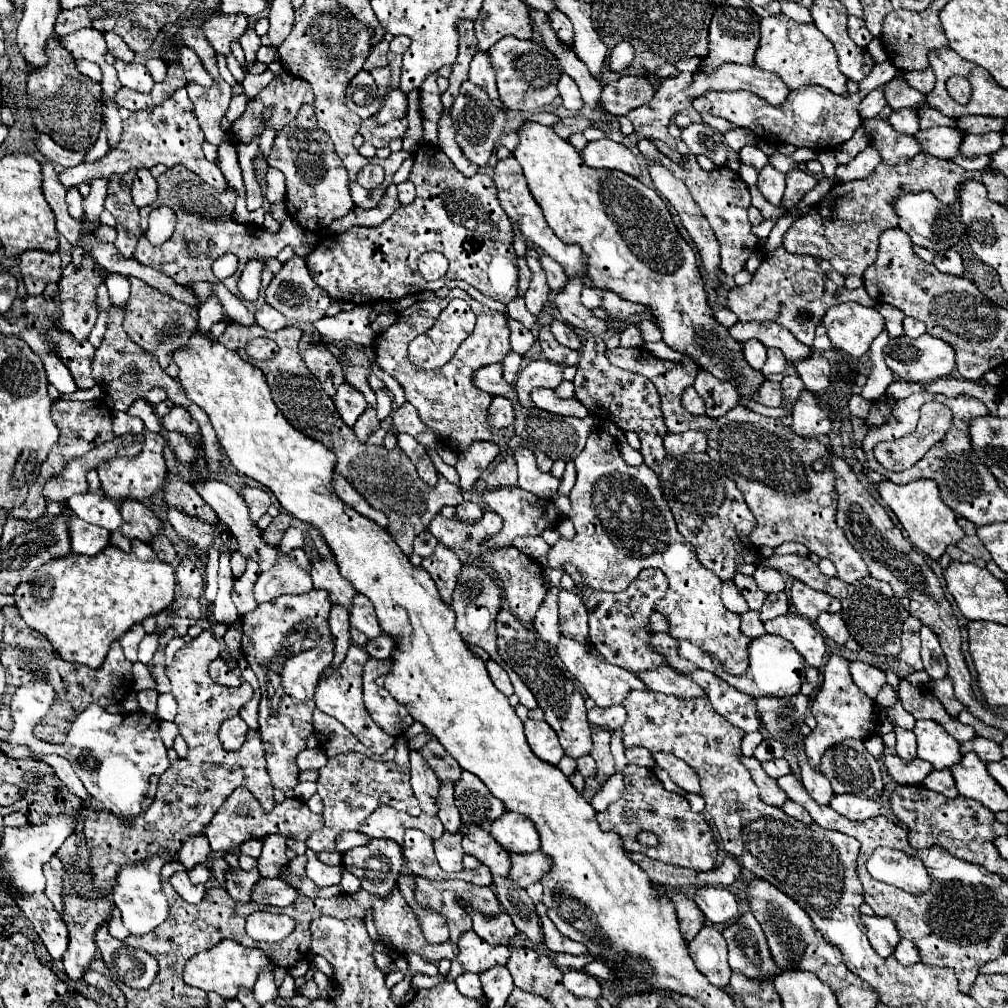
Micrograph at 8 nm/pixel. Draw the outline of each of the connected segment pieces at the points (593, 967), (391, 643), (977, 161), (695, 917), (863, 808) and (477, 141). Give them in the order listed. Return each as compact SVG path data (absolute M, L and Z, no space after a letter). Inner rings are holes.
M594 961L590 965L584 967L586 973L590 973L596 979L604 979L604 981L614 981L614 971L610 971L610 967L606 967L602 961Z
M380 635L366 643L366 651L374 659L390 659L390 653L394 651L394 647L396 647L396 641L388 635Z
M958 155L958 157L954 157L952 161L958 163L960 167L964 167L966 171L982 171L982 169L988 167L990 159L992 159L990 155L978 155L978 157L974 157L974 159L962 159L962 157Z
M654 883L658 887L658 891L662 895L666 895L674 907L676 907L676 917L678 917L678 923L680 923L680 931L682 931L682 937L684 941L692 941L692 937L696 937L696 933L702 929L704 925L704 915L702 911L696 907L696 903L686 895L686 893L672 893L672 891L666 891L660 883Z
M836 793L830 799L830 807L852 821L862 821L862 819L880 815L880 801L864 799L858 795L838 795Z
M464 81L462 87L460 87L460 95L456 97L454 101L454 107L452 107L452 123L454 123L454 129L456 129L456 143L458 147L462 149L464 157L468 161L472 161L474 165L482 167L488 163L498 139L502 137L504 133L504 123L506 123L506 113L504 111L498 111L484 89L476 87L474 83L470 81Z

